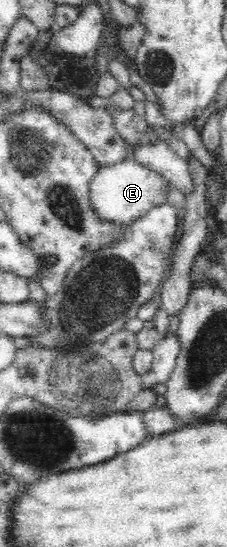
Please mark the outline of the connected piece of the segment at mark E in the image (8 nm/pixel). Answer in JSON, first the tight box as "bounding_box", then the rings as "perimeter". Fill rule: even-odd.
{"bounding_box":[88,159,165,225],"perimeter":[[[124,159],[111,164],[99,165],[88,182],[91,211],[103,221],[114,225],[128,225],[146,215],[150,209],[165,200],[165,181],[161,175],[140,165],[137,161]]]}

